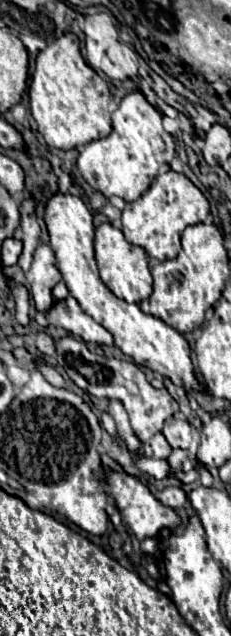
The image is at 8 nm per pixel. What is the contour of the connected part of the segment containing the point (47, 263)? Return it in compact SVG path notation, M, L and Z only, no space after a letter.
M41 242L33 254L33 266L27 274L29 292L39 312L47 310L53 304L51 290L61 280L61 272L55 264L55 252L47 242Z

